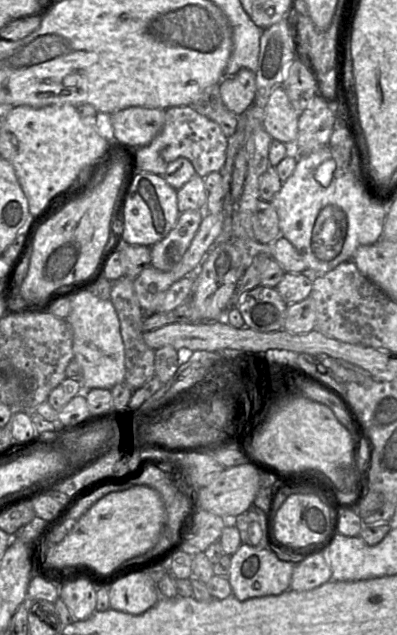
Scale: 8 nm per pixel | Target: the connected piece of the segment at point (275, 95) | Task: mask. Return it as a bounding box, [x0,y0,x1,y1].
[263,85,299,146]

